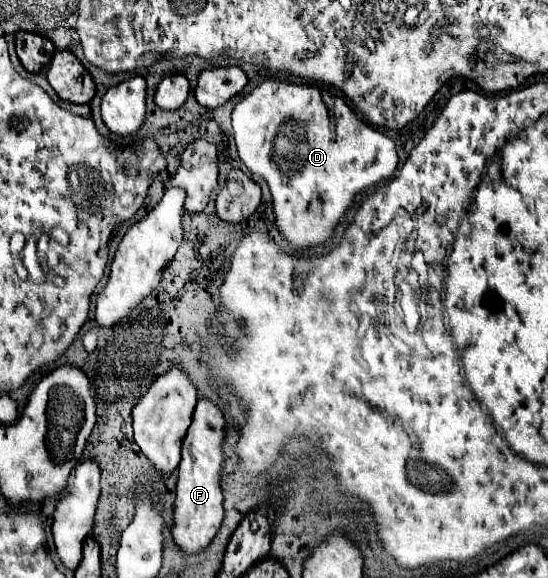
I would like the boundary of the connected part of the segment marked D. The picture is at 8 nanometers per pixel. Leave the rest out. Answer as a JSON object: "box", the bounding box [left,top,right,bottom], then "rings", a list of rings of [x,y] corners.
{"box":[232,81,398,253],"rings":[[[264,81],[234,107],[232,129],[242,163],[268,183],[274,223],[296,253],[328,243],[354,197],[390,177],[398,165],[390,137],[360,121],[352,109],[344,121],[336,119],[312,85]]]}

